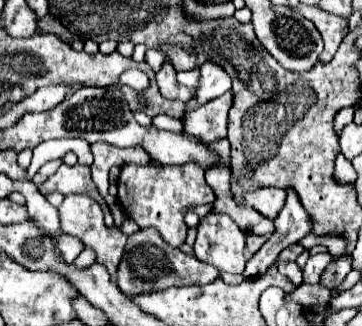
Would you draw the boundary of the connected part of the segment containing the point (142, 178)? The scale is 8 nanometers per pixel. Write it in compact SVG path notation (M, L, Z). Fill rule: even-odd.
M150 161L146 165L128 163L122 167L118 179L118 201L126 213L126 217L134 219L140 227L154 225L160 235L168 241L168 245L178 247L186 239L184 225L184 209L188 205L214 205L214 191L206 185L202 177L202 167L198 163L186 165L158 165Z

